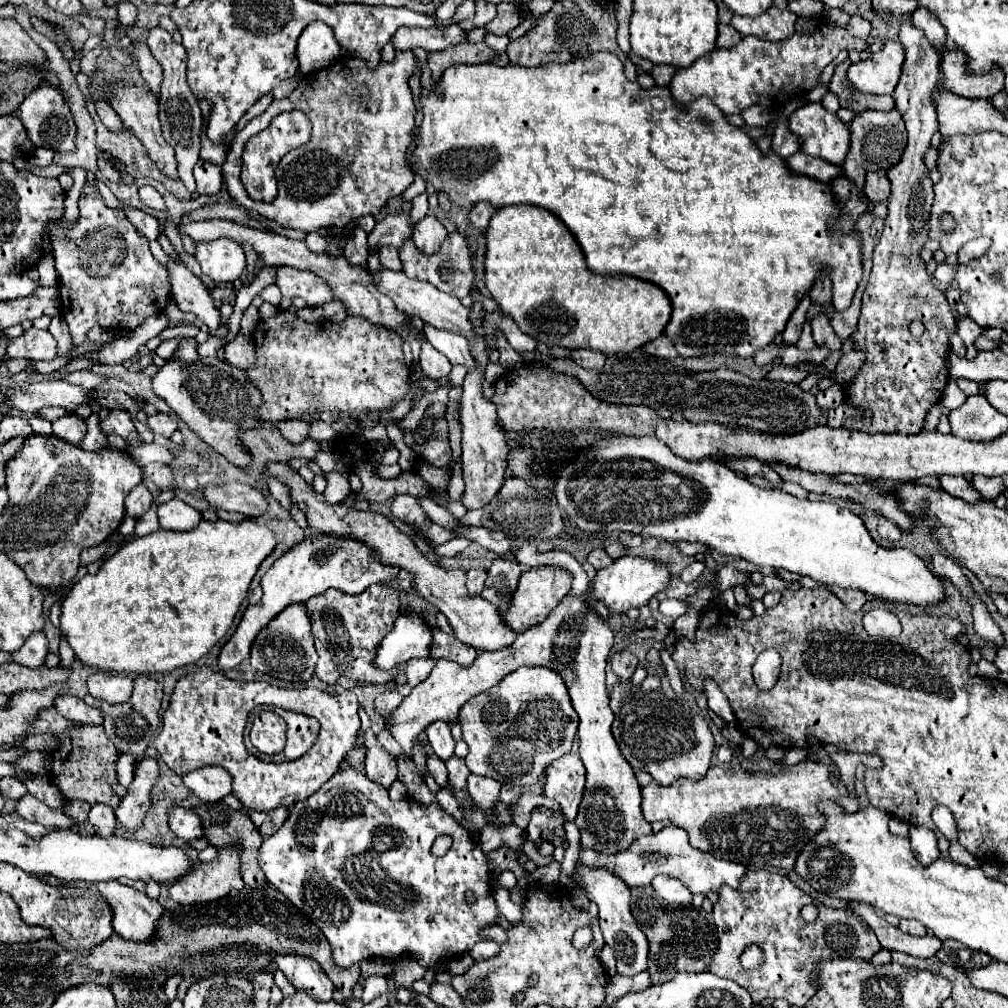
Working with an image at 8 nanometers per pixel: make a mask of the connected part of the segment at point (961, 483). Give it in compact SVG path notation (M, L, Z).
M941 475L941 487L943 487L949 495L959 497L959 499L971 503L971 505L975 505L977 501L983 501L981 493L975 491L975 487L969 485L969 481L967 481L965 477L961 477L961 475L957 475L957 477Z

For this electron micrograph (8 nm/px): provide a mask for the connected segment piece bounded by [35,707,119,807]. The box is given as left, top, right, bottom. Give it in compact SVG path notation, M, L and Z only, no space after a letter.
M49 707L39 715L39 723L35 723L35 733L53 733L59 737L61 745L53 753L53 783L59 787L63 799L73 801L81 799L87 801L89 805L95 803L107 803L111 807L119 805L119 797L113 793L111 783L117 783L117 751L111 745L111 741L105 737L103 727L87 727L87 725L77 725L77 723L67 723L55 707Z

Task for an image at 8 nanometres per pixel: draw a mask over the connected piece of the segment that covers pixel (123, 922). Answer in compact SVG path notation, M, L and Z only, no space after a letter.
M119 881L87 883L95 887L113 909L113 929L129 941L151 941L157 937L157 923L163 915L159 901L149 899L145 893L127 887Z

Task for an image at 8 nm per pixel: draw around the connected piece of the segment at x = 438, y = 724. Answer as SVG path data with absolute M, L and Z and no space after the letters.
M435 721L427 727L427 737L429 737L429 743L435 751L435 755L441 759L441 761L447 761L451 755L453 755L453 749L455 749L455 739L451 735L451 725L445 723L445 721Z

